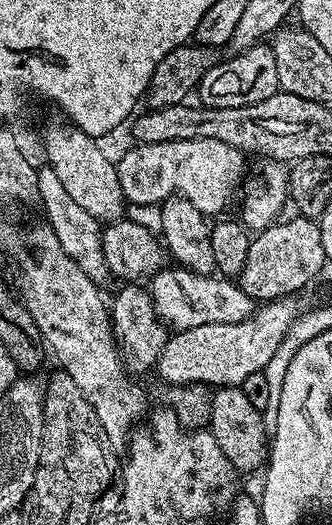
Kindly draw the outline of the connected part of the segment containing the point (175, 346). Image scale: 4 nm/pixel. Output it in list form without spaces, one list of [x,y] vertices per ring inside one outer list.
[[[281,297],[277,301],[258,304],[253,314],[237,323],[203,323],[203,327],[191,327],[174,332],[161,352],[156,354],[157,369],[169,380],[170,386],[198,385],[206,387],[240,387],[247,375],[265,370],[271,363],[271,355],[283,343],[283,335],[295,323],[299,308],[294,298]]]

